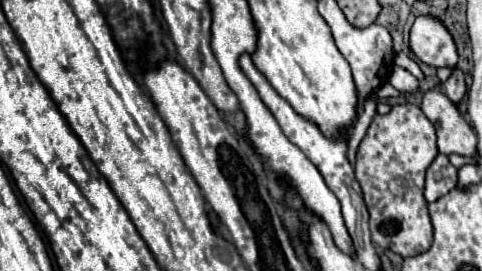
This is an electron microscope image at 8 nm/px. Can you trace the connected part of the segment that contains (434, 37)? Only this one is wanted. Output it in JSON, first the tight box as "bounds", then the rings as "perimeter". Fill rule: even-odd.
{"bounds":[409,17,457,67],"perimeter":[[[417,17],[411,27],[409,47],[419,61],[431,67],[455,67],[457,49],[453,37],[441,21],[433,17]]]}

